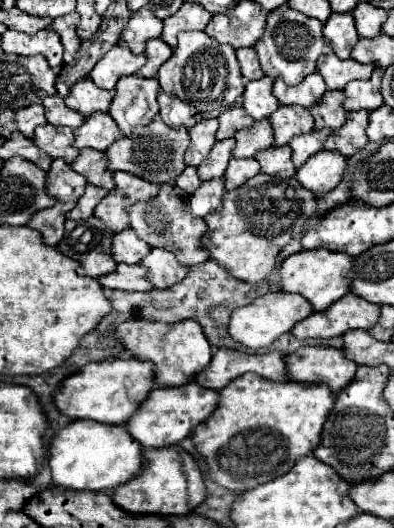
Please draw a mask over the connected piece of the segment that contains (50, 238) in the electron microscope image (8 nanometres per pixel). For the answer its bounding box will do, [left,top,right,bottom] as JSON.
[29,203,75,245]

